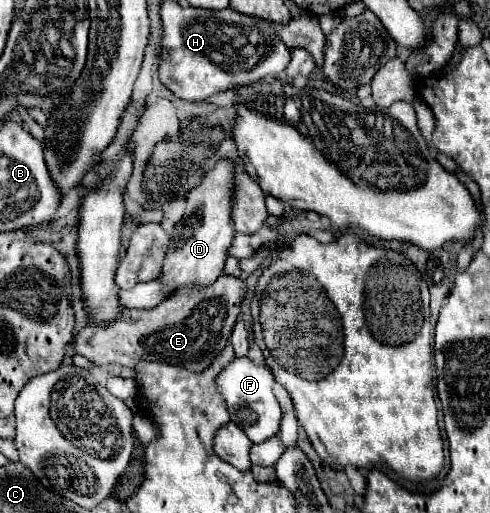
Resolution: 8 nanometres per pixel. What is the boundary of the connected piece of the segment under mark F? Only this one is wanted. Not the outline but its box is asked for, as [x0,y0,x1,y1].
[214,357,282,443]

